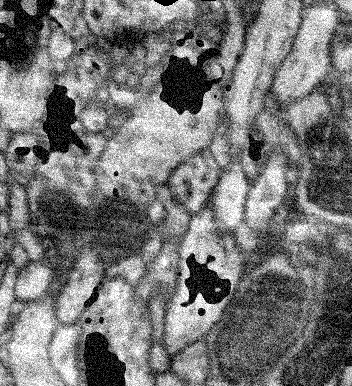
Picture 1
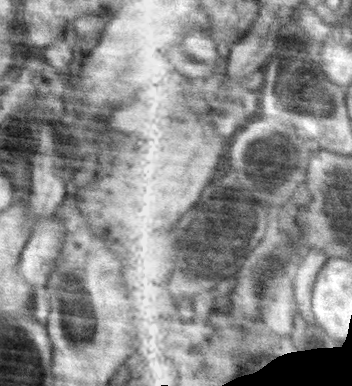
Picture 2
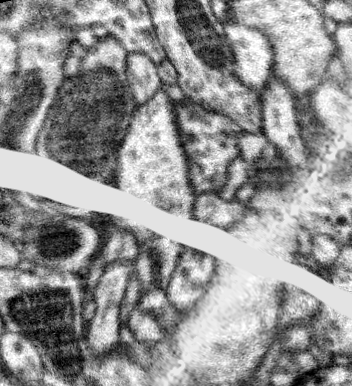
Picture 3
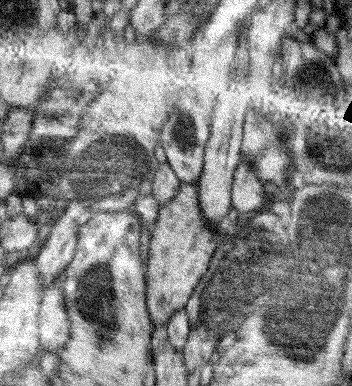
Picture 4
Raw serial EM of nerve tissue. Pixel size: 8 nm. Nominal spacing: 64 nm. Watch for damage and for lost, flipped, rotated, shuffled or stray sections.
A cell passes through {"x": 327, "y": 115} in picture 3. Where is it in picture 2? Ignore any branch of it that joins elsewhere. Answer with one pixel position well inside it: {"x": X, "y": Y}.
{"x": 0, "y": 194}

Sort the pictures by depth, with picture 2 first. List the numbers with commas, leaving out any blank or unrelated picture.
2, 3, 1, 4

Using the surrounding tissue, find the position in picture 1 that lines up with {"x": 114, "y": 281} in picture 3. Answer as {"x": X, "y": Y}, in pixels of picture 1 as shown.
{"x": 265, "y": 196}

